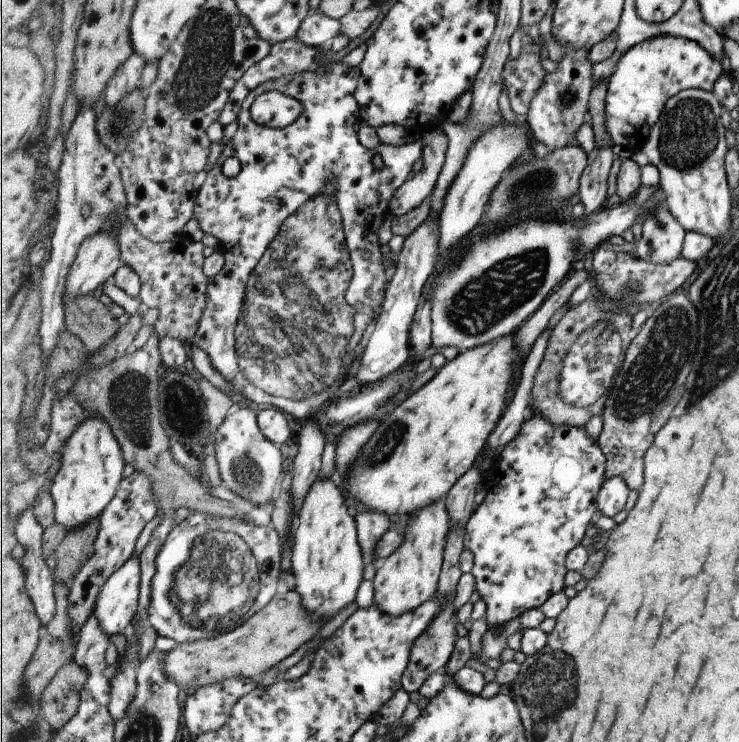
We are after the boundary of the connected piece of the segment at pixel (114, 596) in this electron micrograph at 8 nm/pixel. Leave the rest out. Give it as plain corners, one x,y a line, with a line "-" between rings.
131,555
130,559
106,582
102,588
102,592
99,595
98,602
96,604
95,615
99,617
101,626
107,635
122,634
123,630
133,622
136,618
140,605
140,592
142,591
142,560
140,555

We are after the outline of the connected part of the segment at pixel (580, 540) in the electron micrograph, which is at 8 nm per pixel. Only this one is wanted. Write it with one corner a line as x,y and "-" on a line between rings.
534,414
531,420
527,420
521,428
520,434
517,434
511,444
505,447
495,460
499,466
503,466
503,473
500,473
498,484
490,490
487,490
486,498
483,503
478,506
476,512
471,516
467,526
467,534
465,534
465,547
475,558
472,575
476,580
476,590
487,600
487,620
490,626
503,627
509,620
520,618
525,612
531,611
533,608
542,608
551,596
558,594
565,587
565,576
567,576
567,558
575,548
586,543
585,532
589,528
589,523
595,521
595,512
599,511
598,497
606,484
606,465
607,458
603,454
603,450
599,443
593,440
587,434
586,427
555,426
551,424
547,418
543,420
541,414

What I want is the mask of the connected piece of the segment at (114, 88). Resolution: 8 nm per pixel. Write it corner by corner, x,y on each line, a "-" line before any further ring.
134,52
134,55
118,68
114,78
106,86
105,102
107,107
116,107
117,103
121,103
126,98
128,92
139,87
146,63
146,58

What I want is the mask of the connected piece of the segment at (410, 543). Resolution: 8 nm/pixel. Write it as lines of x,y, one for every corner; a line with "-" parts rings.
441,499
429,508
415,512
415,516
408,518
408,522
403,546
389,558
380,561
373,580
377,606
391,616
413,612
438,596
452,519
445,499

